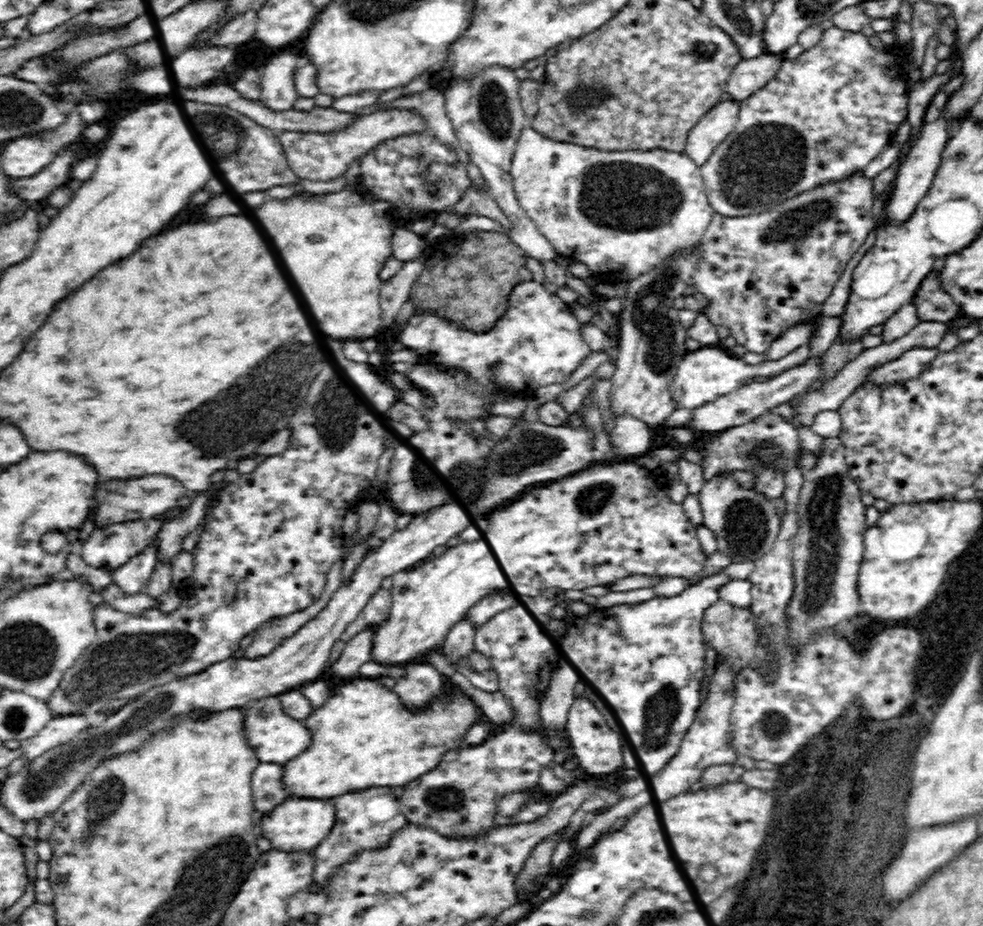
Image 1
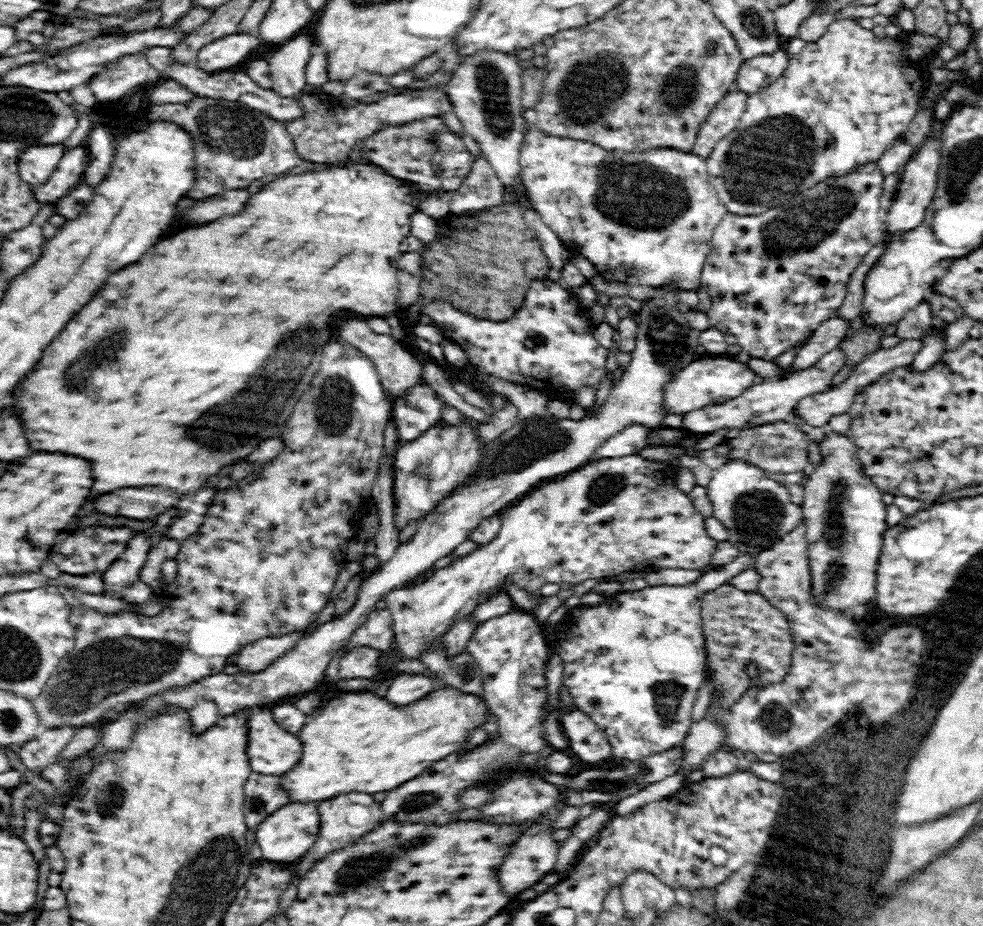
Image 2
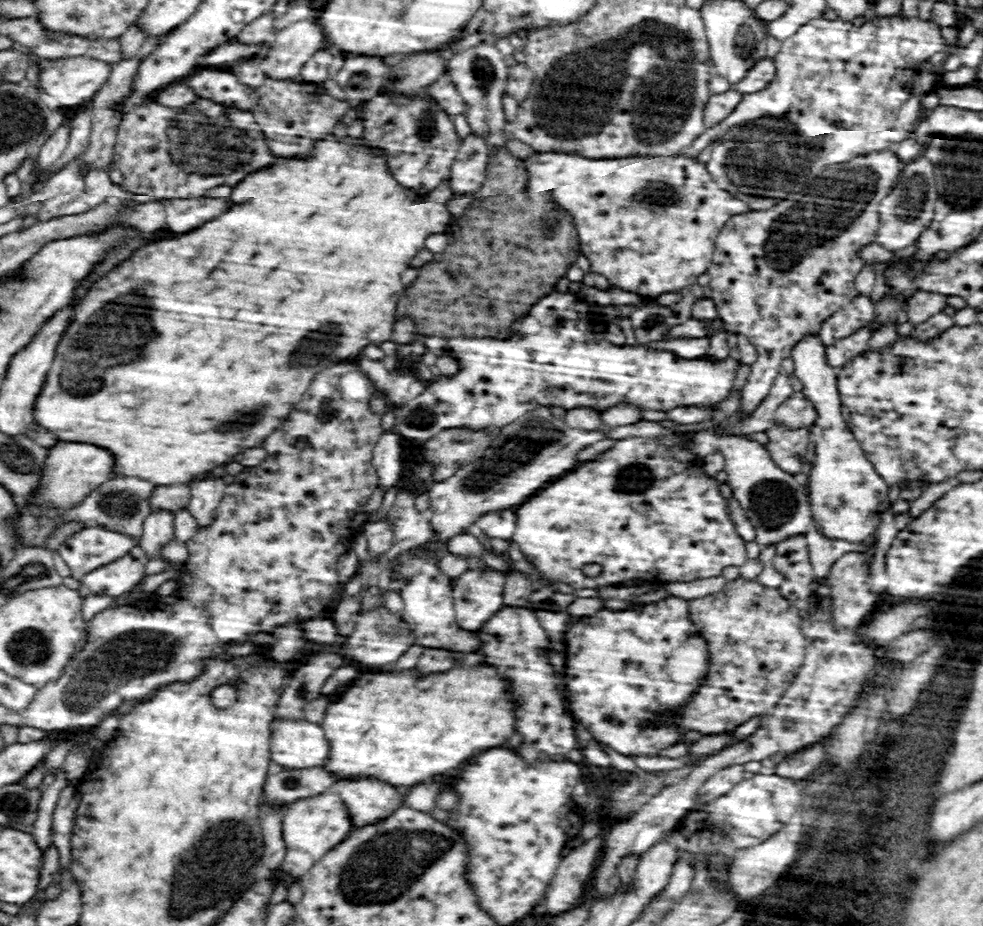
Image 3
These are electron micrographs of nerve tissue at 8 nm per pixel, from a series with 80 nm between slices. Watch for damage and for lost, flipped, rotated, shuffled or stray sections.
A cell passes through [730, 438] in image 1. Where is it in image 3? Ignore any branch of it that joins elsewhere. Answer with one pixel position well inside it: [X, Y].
[786, 447]

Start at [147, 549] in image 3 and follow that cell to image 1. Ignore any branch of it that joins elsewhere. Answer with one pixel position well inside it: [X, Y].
[133, 578]

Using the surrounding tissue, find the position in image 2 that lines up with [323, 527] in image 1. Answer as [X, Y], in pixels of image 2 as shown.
[325, 542]

